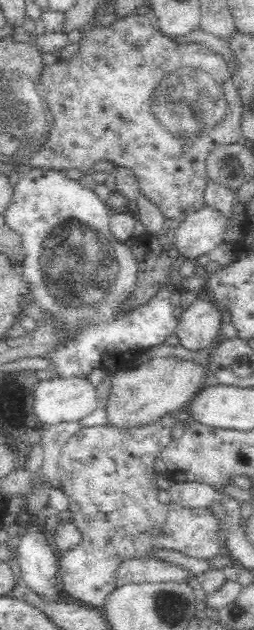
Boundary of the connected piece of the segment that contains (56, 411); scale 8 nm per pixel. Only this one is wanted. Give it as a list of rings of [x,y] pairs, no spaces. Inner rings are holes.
[[[88,376],[82,379],[78,377],[53,377],[51,380],[39,381],[36,384],[36,391],[34,391],[34,409],[38,420],[42,423],[48,423],[48,425],[54,425],[54,423],[62,423],[62,421],[78,421],[83,419],[87,415],[90,415],[97,407],[104,407],[107,399],[99,399],[96,394],[96,387],[88,381]]]

